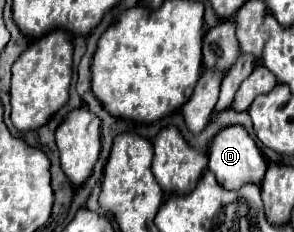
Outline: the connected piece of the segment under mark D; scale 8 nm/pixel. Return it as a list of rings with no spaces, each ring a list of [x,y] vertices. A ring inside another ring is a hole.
[[[228,126],[210,144],[210,150],[208,150],[208,168],[216,174],[220,186],[224,186],[228,190],[230,188],[238,190],[240,186],[244,186],[248,182],[260,184],[262,178],[264,178],[264,172],[266,172],[268,164],[266,164],[262,152],[258,150],[254,138],[242,126]]]

